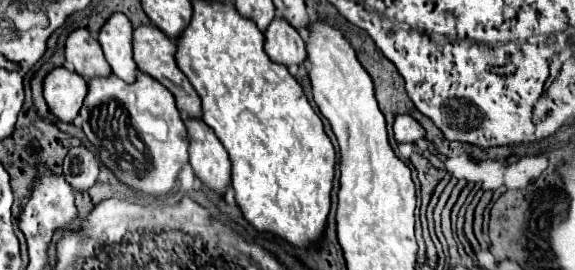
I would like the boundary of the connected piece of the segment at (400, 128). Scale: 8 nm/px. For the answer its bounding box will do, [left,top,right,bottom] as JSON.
[394,114,426,142]

